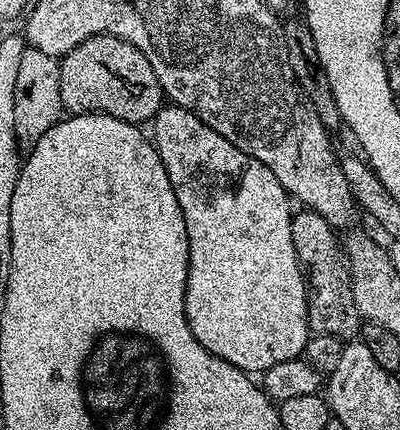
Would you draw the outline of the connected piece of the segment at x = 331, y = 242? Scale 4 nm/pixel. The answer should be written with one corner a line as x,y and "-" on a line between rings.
307,208
298,212
290,219
292,243
296,247
298,266
304,271
306,279
306,302
311,334
337,337
339,341
349,343
359,336
363,320
352,299
350,266
346,263
343,242
334,234
337,233
335,226
328,224
319,213

